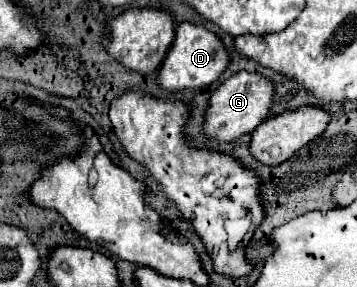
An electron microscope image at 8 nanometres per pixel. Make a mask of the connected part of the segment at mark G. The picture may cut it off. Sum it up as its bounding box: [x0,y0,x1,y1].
[202,70,274,142]

